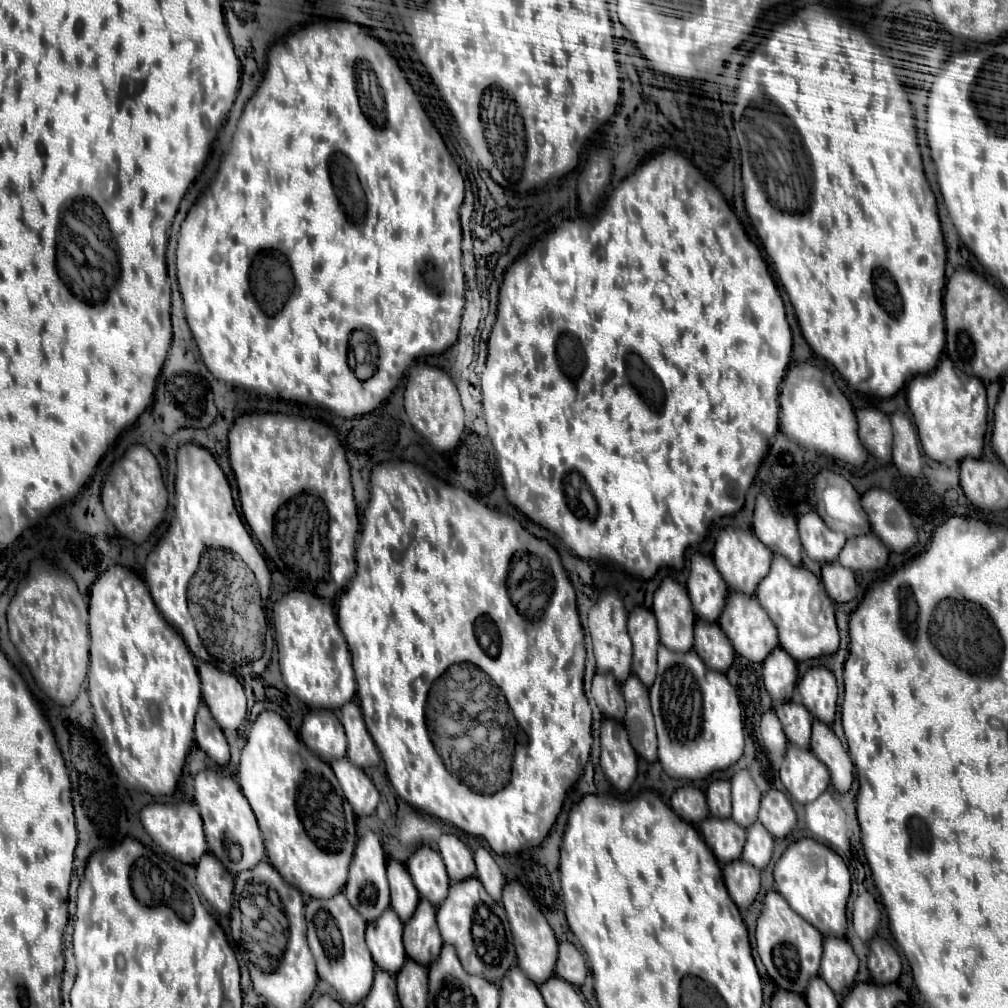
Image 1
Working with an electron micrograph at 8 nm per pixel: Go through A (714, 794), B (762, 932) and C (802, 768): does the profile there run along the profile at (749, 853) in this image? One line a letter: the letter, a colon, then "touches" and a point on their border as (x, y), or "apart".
A: apart
B: apart
C: apart

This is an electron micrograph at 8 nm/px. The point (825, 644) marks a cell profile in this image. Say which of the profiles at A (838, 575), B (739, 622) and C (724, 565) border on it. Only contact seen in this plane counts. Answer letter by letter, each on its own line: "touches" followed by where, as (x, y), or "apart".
A: touches (826, 590)
B: touches (769, 618)
C: touches (765, 575)

